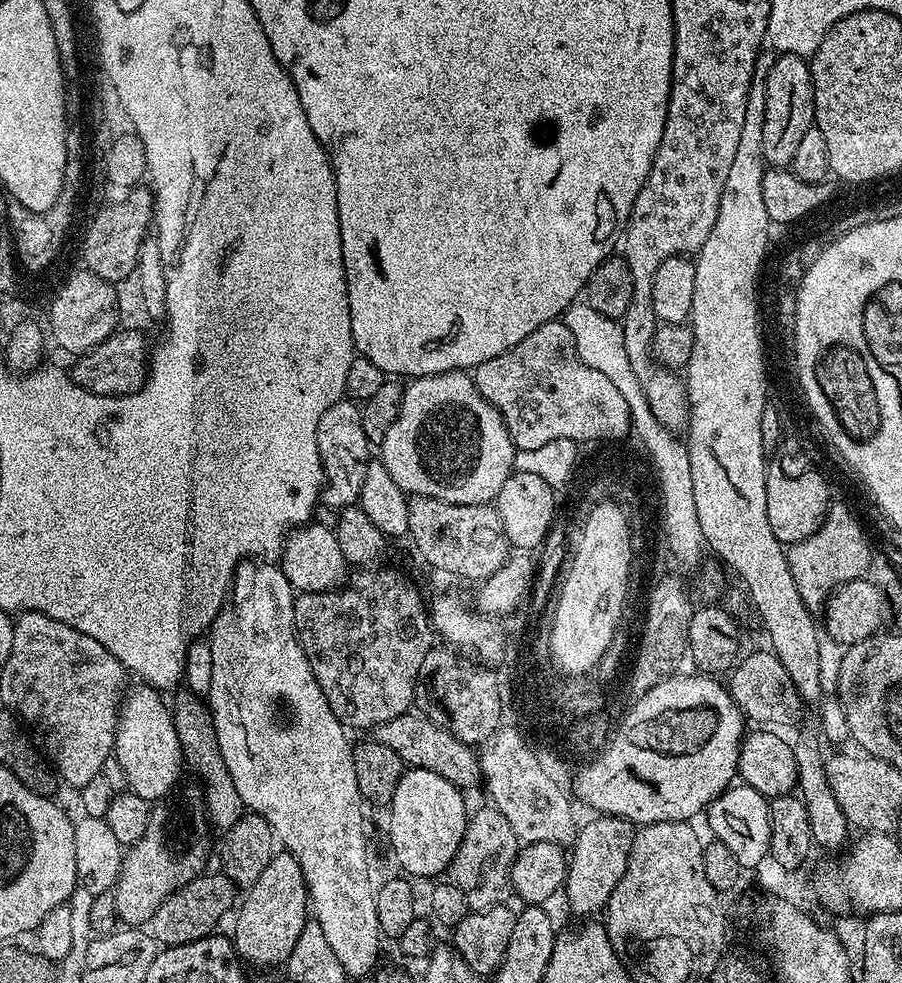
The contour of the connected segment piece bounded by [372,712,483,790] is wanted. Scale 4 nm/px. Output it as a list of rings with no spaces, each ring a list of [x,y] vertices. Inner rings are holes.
[[[404,713],[390,722],[377,725],[372,736],[376,742],[394,750],[407,767],[433,770],[461,790],[481,785],[482,768],[477,751],[453,735],[445,725],[436,724],[425,715]]]

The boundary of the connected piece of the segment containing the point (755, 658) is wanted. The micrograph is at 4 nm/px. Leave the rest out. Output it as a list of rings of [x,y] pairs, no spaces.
[[[770,650],[752,652],[737,663],[730,673],[726,687],[734,702],[749,721],[757,720],[760,726],[780,726],[776,724],[792,724],[806,708],[805,701],[800,699],[794,682],[790,682],[790,674],[786,674],[786,666]]]

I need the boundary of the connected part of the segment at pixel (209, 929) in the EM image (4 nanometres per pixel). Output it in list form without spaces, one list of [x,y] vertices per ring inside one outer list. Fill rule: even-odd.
[[[205,872],[196,879],[192,879],[184,887],[162,902],[148,923],[150,934],[159,945],[168,947],[170,945],[185,945],[186,942],[198,941],[204,936],[211,935],[217,928],[218,922],[227,914],[228,910],[235,907],[238,898],[237,885],[227,875],[221,872]]]

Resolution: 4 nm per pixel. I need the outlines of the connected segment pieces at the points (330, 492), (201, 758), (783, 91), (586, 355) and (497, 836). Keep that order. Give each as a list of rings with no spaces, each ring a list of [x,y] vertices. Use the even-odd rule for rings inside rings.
[[[351,399],[340,400],[322,418],[318,418],[318,454],[324,467],[324,491],[322,504],[326,508],[353,507],[359,501],[362,490],[362,477],[370,459],[370,445],[366,430],[362,430],[362,414]]]
[[[188,690],[177,691],[176,705],[171,705],[174,730],[178,730],[178,742],[184,755],[185,765],[200,775],[204,783],[203,807],[206,809],[207,819],[213,829],[218,828],[221,833],[230,830],[240,816],[245,815],[246,809],[242,798],[238,798],[238,790],[234,790],[234,782],[230,778],[230,770],[226,770],[226,762],[220,757],[220,747],[216,731],[212,725],[211,711],[201,697],[193,695]]]
[[[777,55],[766,78],[766,122],[762,122],[762,154],[765,165],[787,169],[800,139],[814,127],[814,86],[809,61],[802,56]]]
[[[573,302],[564,311],[562,321],[574,334],[578,358],[595,370],[600,370],[614,382],[616,389],[626,398],[631,416],[644,416],[644,408],[652,407],[646,400],[642,382],[638,382],[638,374],[634,374],[630,366],[630,358],[626,354],[626,342],[622,339],[620,328],[615,325],[615,320],[606,318],[606,314],[598,314],[598,310],[591,308],[587,302]]]
[[[487,806],[477,812],[475,809],[469,815],[462,846],[458,846],[458,854],[454,854],[452,859],[450,880],[460,887],[462,894],[466,894],[466,902],[471,911],[481,912],[492,908],[505,899],[504,895],[509,895],[512,867],[521,847],[510,822],[497,808]]]

